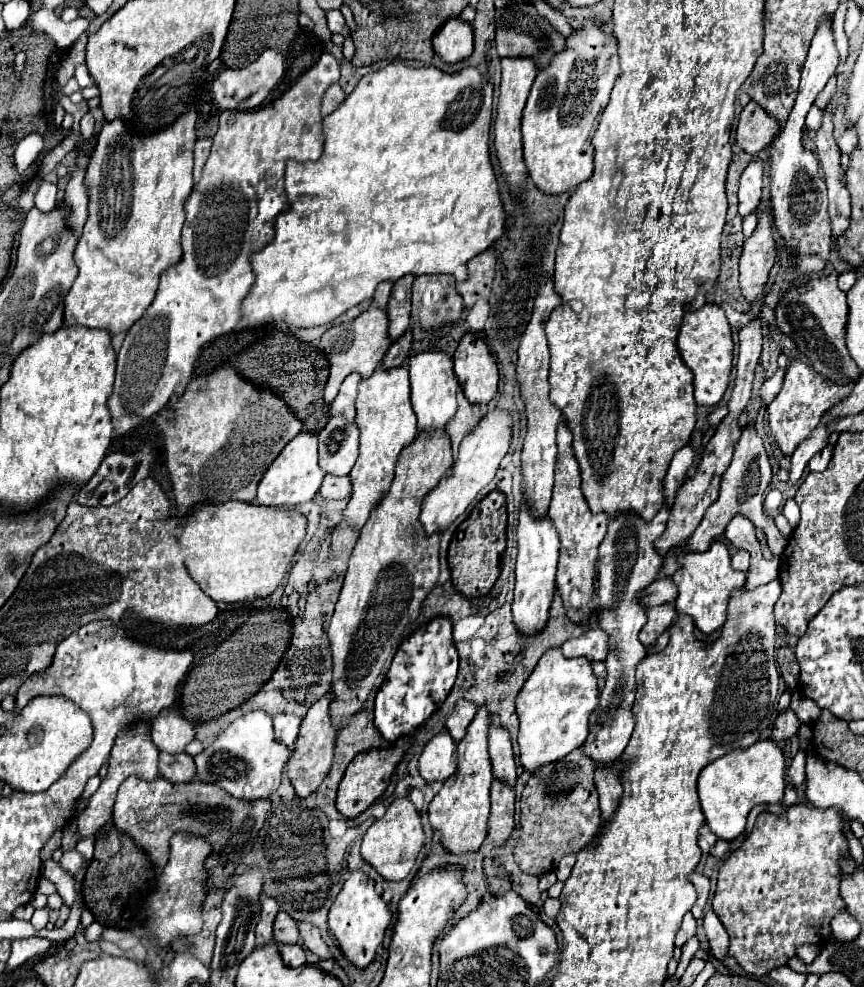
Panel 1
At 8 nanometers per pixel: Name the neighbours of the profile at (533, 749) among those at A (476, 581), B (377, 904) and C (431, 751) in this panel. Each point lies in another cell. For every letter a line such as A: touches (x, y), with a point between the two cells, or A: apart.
A: apart
B: apart
C: apart

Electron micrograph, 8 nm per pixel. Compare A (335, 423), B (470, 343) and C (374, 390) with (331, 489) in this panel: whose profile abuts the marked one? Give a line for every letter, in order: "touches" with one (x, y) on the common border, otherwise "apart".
A: touches (337, 475)
B: apart
C: touches (351, 485)

